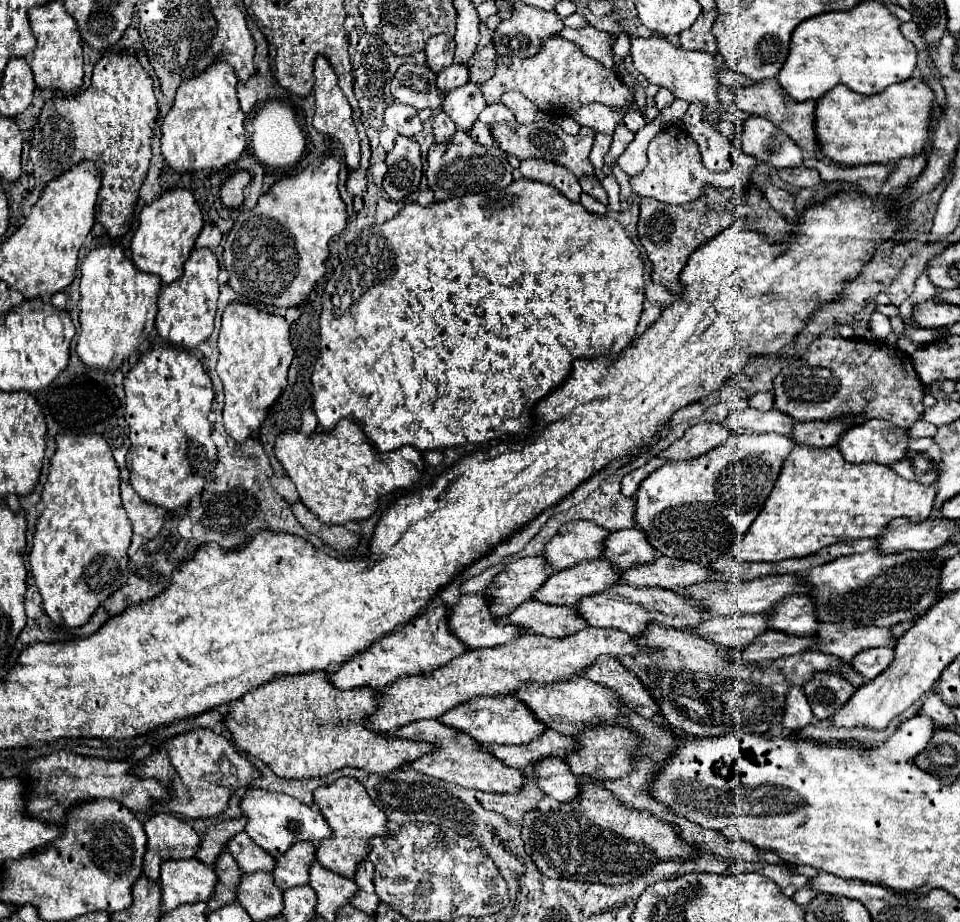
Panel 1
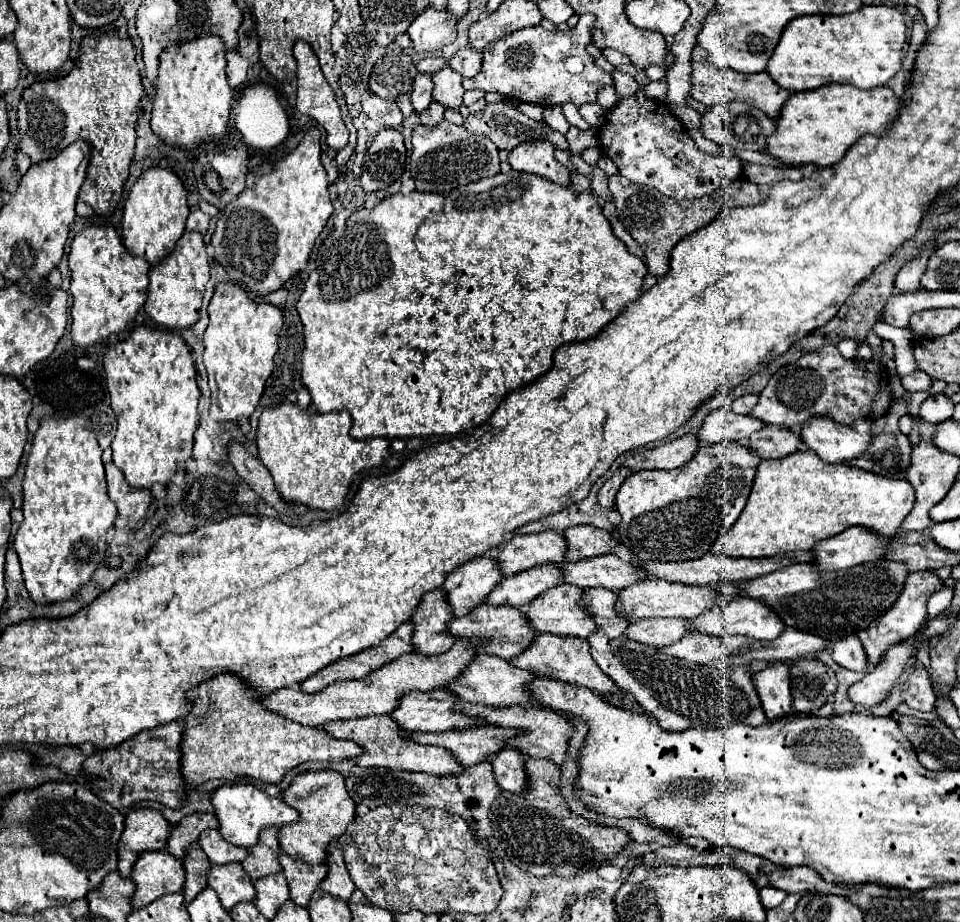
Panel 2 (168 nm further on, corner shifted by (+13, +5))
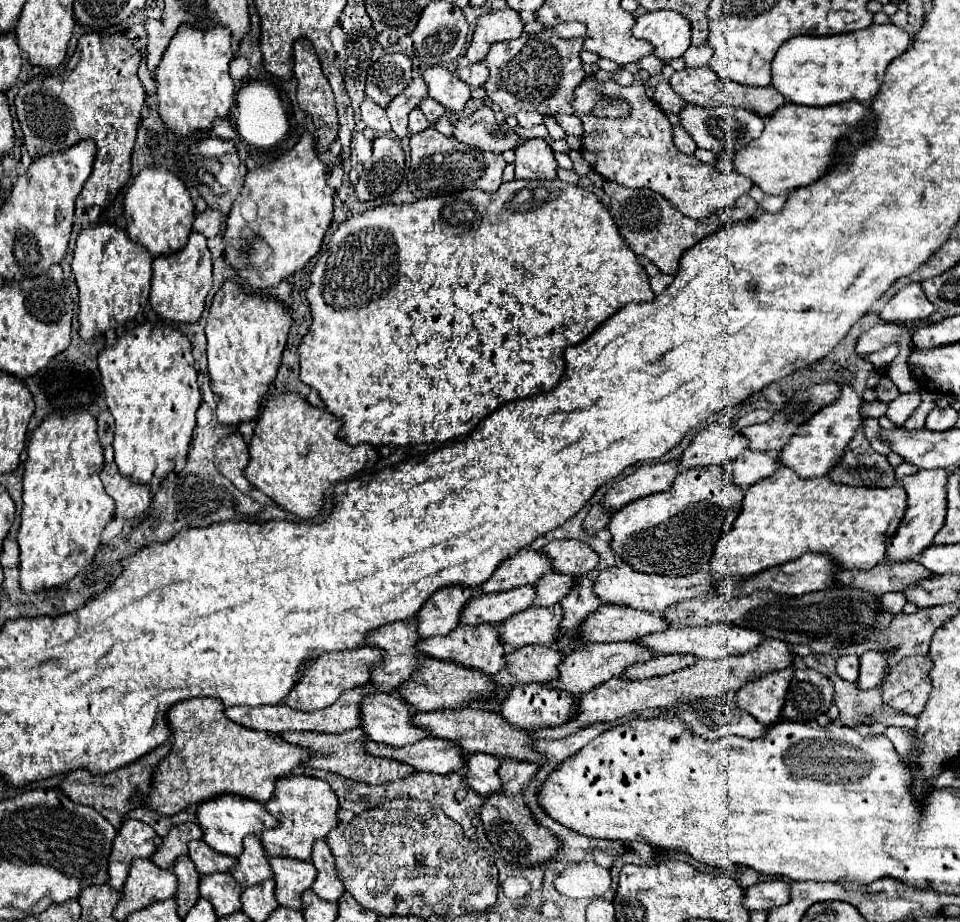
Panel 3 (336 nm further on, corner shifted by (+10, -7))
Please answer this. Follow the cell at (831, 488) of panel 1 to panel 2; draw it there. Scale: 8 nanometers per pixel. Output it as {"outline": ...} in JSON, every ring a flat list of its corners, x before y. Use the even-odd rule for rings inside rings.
{"outline":[[800,449,792,455,780,459,768,459,758,465,752,493,740,519,724,535,716,539,716,543,712,545,712,553,728,555,728,557,772,557,778,553,808,551,820,539,838,535,852,525,870,527,880,535,894,535,900,523,904,521,904,515,912,511,914,501,916,501,916,491,912,491,912,485,908,481,876,475,846,463,830,465,824,463,822,459,816,459,812,451]]}

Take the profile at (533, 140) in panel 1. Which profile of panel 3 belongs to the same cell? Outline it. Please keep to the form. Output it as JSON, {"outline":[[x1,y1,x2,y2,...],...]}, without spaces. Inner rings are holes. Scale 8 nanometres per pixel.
{"outline":[[483,105,469,117,453,119,453,127,455,139,483,151,503,153,519,145,519,137,515,135,515,131,505,121,499,123,489,105]]}

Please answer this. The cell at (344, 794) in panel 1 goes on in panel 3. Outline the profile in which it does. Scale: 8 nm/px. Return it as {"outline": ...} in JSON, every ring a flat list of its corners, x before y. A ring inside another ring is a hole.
{"outline":[[287,775,287,777,277,779,275,793,265,803,265,809,275,819,279,819,279,827,275,827,271,831,263,831,259,835,267,855,271,855,271,857,281,855,281,857,309,861,313,841,327,837,329,831,337,827,339,803,337,803,337,797,331,791,329,783,325,783,323,779,307,777,307,775]]}

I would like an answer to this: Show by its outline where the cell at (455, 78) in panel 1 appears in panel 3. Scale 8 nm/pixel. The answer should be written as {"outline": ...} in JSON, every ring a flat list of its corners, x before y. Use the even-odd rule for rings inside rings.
{"outline":[[413,109,413,111,409,113,409,133,411,133,411,135,421,133,421,131,425,131,427,127,429,127,429,123,427,123,425,115,421,113,421,109]]}

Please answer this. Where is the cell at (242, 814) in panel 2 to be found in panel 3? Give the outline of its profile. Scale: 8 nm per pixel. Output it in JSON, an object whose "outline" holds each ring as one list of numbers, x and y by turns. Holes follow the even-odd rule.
{"outline":[[225,793,225,795,213,797,209,801,203,801,197,809,197,823,203,831,203,841,217,853,231,855,231,857,237,857,243,851,245,835,249,835,249,833,259,835,261,831,279,825,279,821,265,811,263,803,243,797,243,795,235,795,235,793]]}

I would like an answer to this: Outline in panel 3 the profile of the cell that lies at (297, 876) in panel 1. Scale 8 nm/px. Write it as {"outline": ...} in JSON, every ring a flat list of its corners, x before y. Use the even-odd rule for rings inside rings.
{"outline":[[247,835,247,839,243,839,243,853,237,857,237,865,231,867,229,873,241,887,251,887,273,877,265,849,257,835]]}

